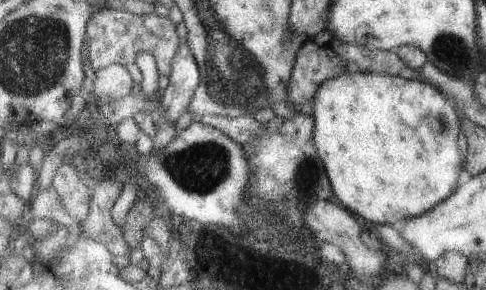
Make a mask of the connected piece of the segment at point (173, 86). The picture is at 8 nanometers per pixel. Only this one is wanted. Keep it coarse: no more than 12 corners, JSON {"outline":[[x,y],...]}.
{"outline":[[184,33],[172,60],[169,85],[160,95],[176,122],[201,82]]}

